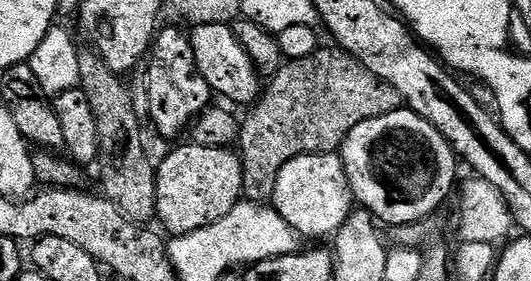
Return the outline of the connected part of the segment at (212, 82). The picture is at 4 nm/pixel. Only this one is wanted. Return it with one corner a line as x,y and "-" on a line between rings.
199,23
188,32
191,49
195,53
195,65
203,73
203,81
213,91
214,96
221,95
230,104
245,103
252,105
261,97
263,76
257,72
257,66
247,57
247,49
228,23

